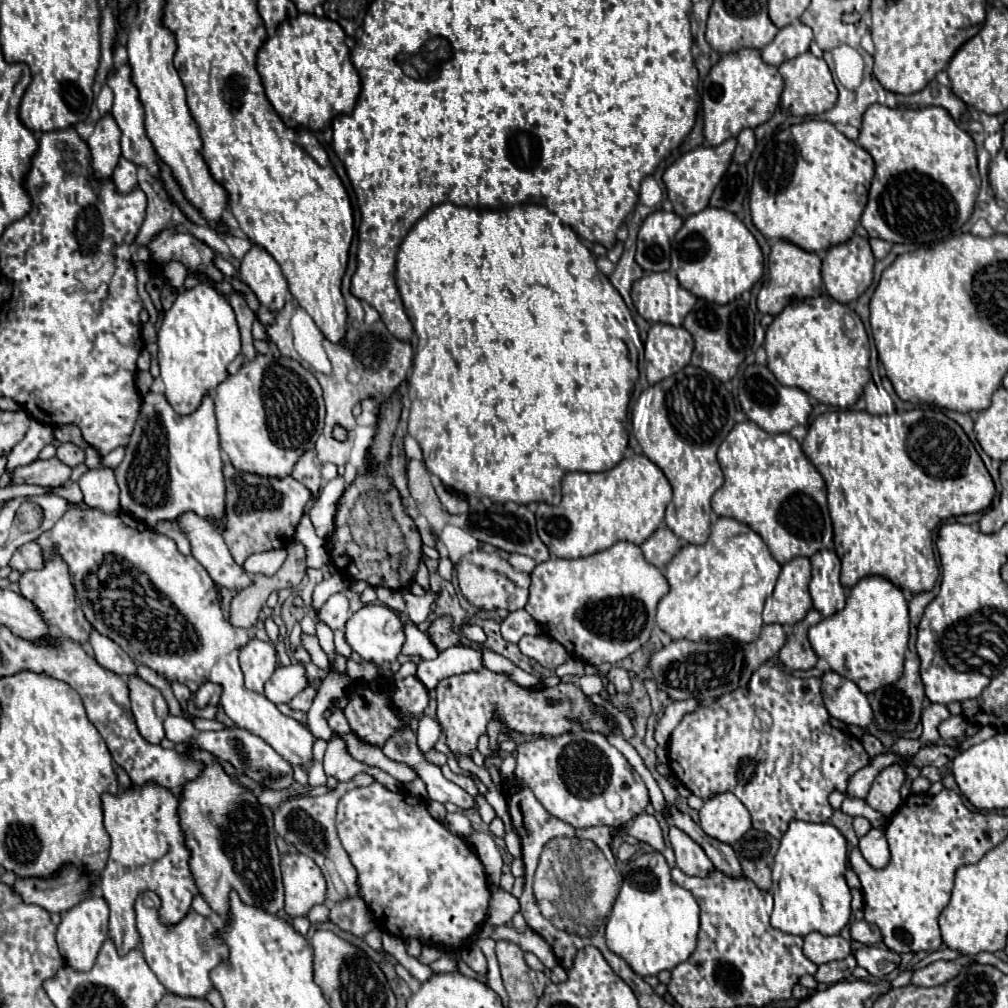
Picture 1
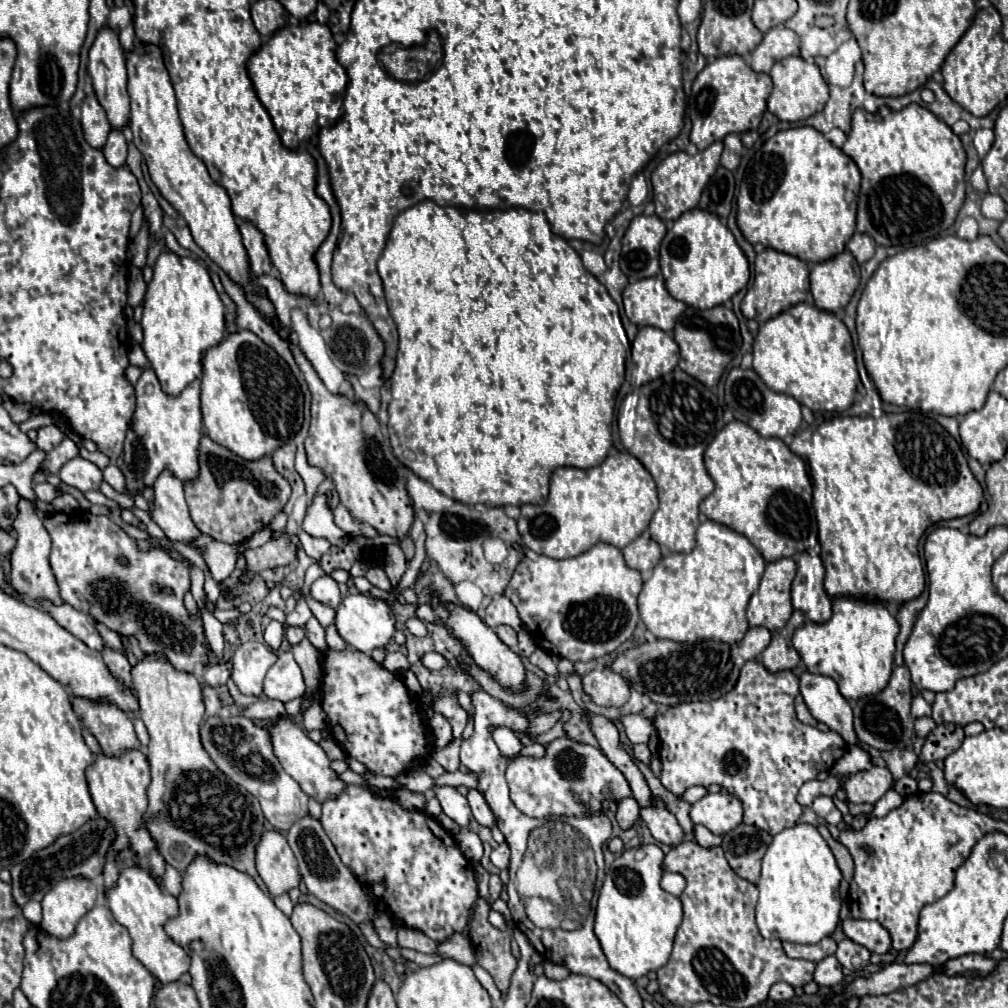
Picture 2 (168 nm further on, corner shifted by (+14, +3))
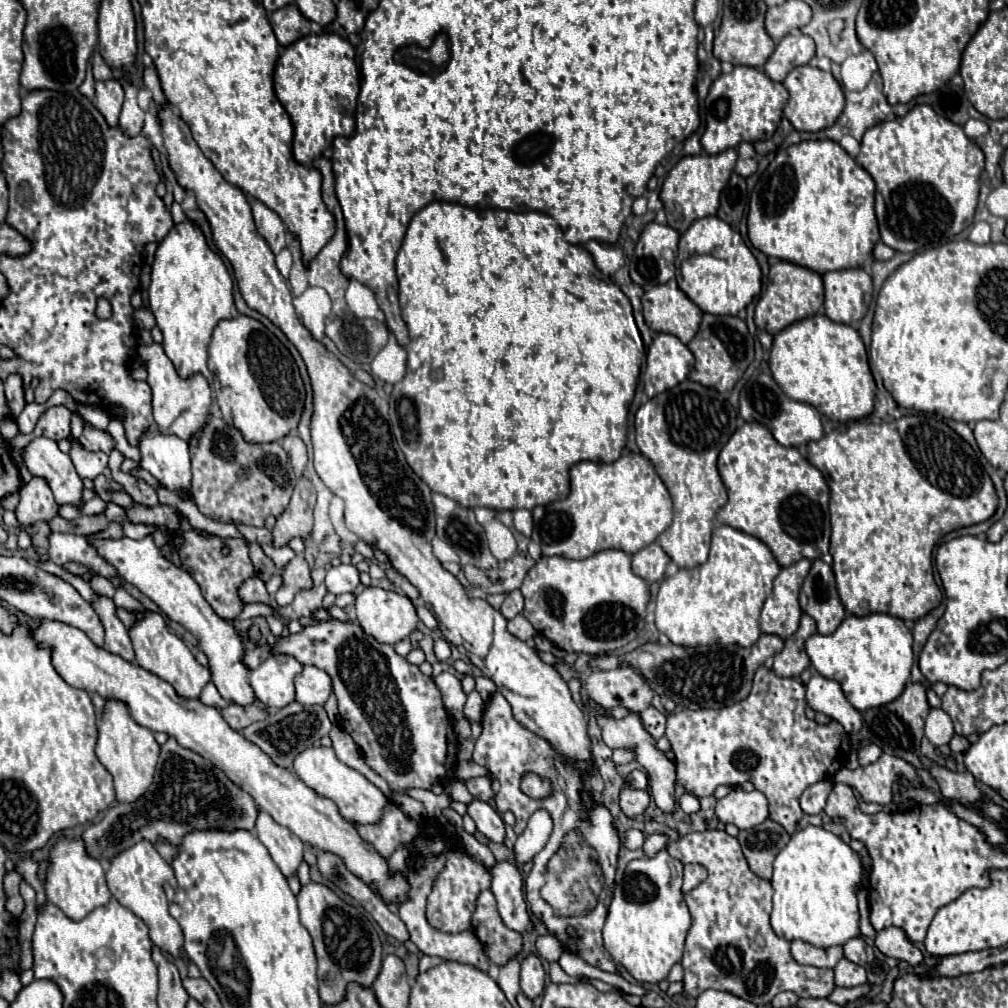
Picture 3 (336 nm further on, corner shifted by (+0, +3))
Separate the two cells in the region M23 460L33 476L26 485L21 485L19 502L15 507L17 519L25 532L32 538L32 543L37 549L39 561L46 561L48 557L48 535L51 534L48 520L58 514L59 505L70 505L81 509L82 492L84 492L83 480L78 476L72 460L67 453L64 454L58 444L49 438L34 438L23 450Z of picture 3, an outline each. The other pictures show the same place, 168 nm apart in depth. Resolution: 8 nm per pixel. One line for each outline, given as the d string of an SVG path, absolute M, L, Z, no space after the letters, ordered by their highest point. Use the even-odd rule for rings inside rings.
M34 438L23 450L23 460L34 476L45 477L58 505L81 509L83 480L78 476L72 460L58 444L49 438Z
M31 476L26 485L21 485L19 502L15 507L17 519L32 538L39 561L48 557L48 535L51 534L48 520L58 514L59 505L45 477Z

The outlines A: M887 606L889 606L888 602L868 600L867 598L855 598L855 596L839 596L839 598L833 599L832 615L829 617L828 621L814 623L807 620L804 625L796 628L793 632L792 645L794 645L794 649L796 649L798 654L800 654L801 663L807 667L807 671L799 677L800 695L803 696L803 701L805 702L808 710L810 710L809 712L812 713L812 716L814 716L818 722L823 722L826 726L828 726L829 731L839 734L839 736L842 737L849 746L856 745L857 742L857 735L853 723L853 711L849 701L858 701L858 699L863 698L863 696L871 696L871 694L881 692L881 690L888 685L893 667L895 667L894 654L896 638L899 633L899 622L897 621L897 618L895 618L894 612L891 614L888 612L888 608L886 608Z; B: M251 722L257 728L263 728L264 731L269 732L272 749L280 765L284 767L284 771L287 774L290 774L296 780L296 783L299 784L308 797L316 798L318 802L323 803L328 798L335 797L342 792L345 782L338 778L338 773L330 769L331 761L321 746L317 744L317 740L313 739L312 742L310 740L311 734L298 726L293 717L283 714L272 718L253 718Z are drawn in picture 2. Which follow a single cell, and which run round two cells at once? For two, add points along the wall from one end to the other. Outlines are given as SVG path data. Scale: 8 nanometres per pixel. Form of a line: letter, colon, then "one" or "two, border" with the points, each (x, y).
A: two, border (807, 671), (829, 675), (839, 691), (849, 700)
B: one

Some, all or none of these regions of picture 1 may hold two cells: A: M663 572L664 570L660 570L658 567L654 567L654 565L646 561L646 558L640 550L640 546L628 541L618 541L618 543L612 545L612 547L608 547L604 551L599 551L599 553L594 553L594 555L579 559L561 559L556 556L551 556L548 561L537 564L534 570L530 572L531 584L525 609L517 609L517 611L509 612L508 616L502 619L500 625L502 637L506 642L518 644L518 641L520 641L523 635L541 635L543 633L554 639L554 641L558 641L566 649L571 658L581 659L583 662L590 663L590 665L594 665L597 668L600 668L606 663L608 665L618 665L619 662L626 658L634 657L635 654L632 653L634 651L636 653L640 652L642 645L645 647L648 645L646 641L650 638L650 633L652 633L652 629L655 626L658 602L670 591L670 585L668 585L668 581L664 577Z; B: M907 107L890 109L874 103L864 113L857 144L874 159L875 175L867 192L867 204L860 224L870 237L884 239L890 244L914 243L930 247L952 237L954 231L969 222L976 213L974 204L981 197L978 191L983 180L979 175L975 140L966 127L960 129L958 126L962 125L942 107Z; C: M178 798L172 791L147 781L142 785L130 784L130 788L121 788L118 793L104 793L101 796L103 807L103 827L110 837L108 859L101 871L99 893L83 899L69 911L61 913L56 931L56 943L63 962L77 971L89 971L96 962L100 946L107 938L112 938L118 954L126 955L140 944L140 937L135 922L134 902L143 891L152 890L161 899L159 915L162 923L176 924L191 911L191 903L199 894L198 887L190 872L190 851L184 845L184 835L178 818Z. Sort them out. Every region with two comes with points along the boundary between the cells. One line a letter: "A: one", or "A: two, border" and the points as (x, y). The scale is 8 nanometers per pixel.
A: two, border (524, 610), (531, 616), (542, 632)
B: one
C: two, border (99, 894), (108, 906), (109, 937)

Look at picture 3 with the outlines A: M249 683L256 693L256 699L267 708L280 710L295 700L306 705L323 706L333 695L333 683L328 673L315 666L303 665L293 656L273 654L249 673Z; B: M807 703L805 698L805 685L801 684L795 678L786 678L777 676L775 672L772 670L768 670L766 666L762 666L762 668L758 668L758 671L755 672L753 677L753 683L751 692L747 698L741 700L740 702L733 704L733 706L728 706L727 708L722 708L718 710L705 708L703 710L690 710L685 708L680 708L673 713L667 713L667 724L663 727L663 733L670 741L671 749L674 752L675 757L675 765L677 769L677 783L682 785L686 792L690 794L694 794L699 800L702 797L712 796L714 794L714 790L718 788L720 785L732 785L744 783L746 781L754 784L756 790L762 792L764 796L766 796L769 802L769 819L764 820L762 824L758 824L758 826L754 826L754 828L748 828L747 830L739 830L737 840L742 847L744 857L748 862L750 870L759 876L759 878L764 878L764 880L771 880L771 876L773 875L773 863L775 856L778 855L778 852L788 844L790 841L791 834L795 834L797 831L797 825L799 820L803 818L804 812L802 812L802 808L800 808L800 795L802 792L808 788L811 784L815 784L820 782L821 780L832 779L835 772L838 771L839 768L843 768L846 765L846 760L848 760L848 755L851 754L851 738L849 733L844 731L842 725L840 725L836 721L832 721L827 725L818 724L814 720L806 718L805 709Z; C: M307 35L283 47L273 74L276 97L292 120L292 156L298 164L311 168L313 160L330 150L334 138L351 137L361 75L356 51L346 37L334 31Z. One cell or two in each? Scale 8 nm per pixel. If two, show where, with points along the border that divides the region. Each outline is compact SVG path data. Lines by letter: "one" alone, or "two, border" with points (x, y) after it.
A: two, border (303, 665), (301, 671), (294, 679), (296, 699)
B: two, border (768, 819), (777, 821), (790, 835)
C: one

